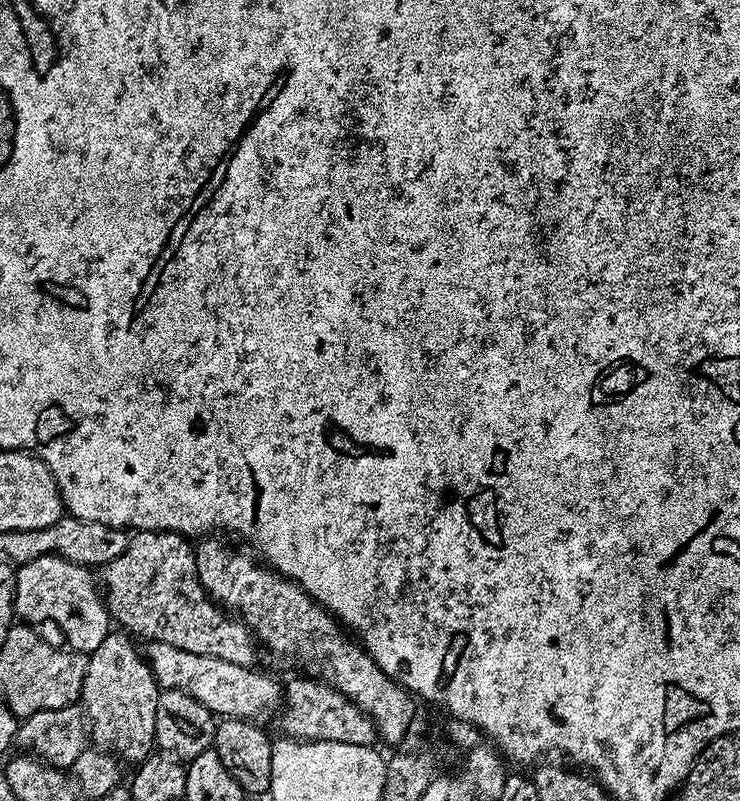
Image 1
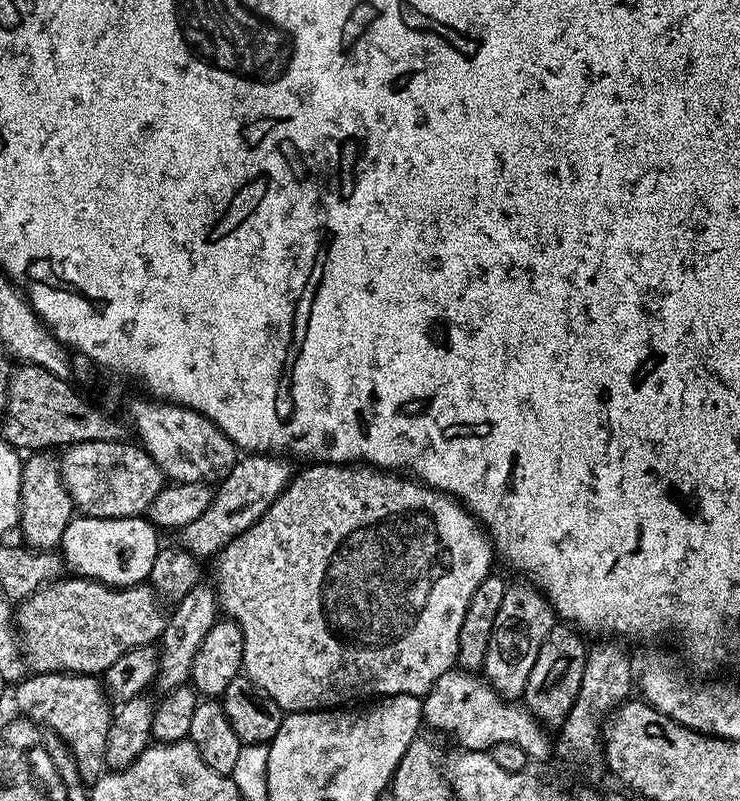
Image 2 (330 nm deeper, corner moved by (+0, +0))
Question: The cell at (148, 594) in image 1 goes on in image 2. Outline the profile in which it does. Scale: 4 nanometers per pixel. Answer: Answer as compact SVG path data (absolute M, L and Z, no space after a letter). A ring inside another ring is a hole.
M312 462L305 468L308 468L305 472L297 471L293 475L288 487L272 503L270 510L266 510L266 514L262 514L262 518L258 518L250 530L231 540L214 560L214 587L219 611L227 619L233 620L244 635L243 675L287 713L330 710L364 696L383 698L410 694L423 698L434 682L442 678L442 674L453 671L458 654L458 630L462 630L466 606L470 606L474 590L478 590L478 586L493 571L494 549L487 532L480 521L458 503L455 496L430 488L407 475L371 466L323 462Z

